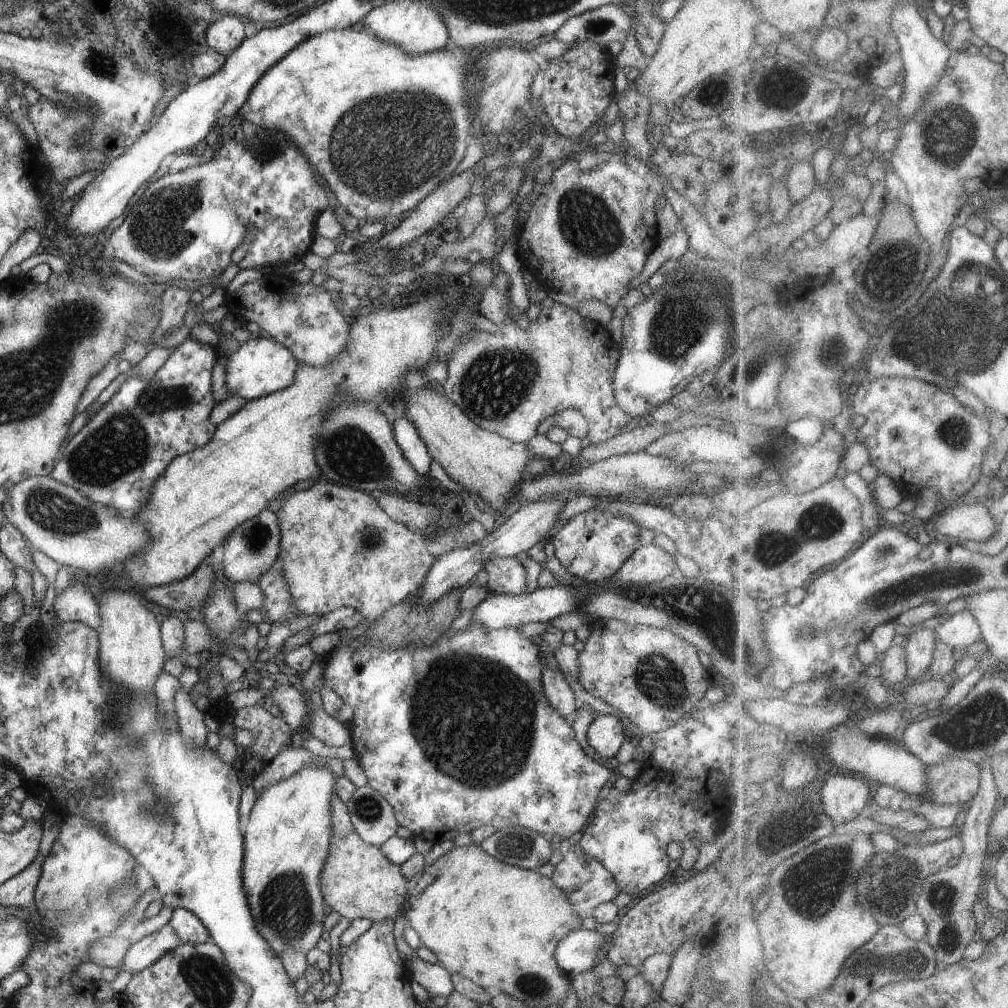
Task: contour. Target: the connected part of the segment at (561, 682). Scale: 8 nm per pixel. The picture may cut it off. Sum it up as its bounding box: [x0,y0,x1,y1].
[541,662,580,720]

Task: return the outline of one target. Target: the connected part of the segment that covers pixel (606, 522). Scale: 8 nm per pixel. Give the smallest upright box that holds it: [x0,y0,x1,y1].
[549,509,642,583]

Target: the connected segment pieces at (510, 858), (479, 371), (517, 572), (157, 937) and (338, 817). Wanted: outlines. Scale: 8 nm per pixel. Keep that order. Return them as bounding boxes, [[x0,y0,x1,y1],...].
[[479,825,555,871],[439,298,632,445],[484,557,526,595],[119,923,181,975],[320,796,408,922]]

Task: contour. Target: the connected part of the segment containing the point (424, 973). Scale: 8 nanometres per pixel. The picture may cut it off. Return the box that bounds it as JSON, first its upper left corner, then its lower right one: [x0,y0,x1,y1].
[404,954,455,998]

